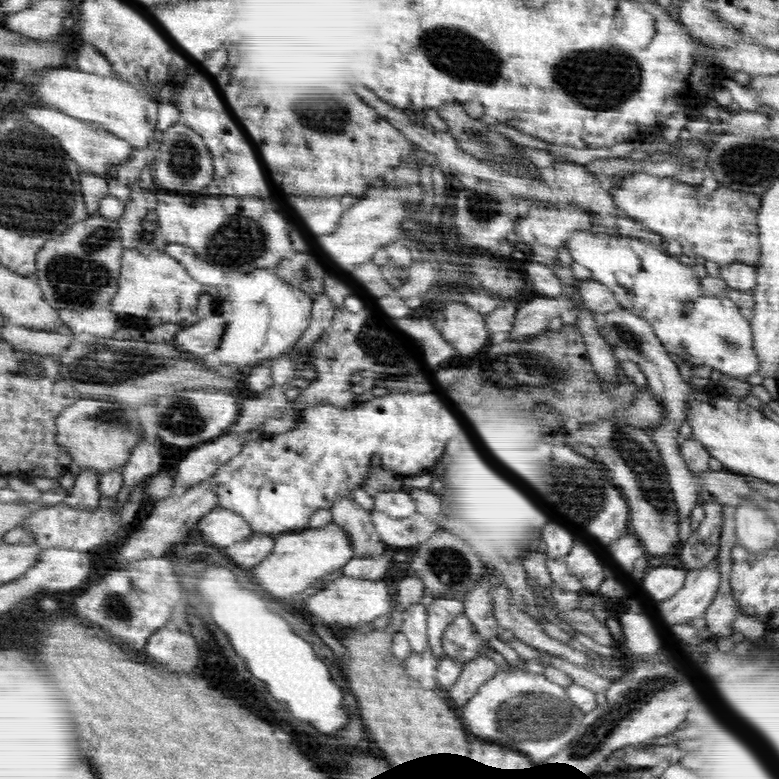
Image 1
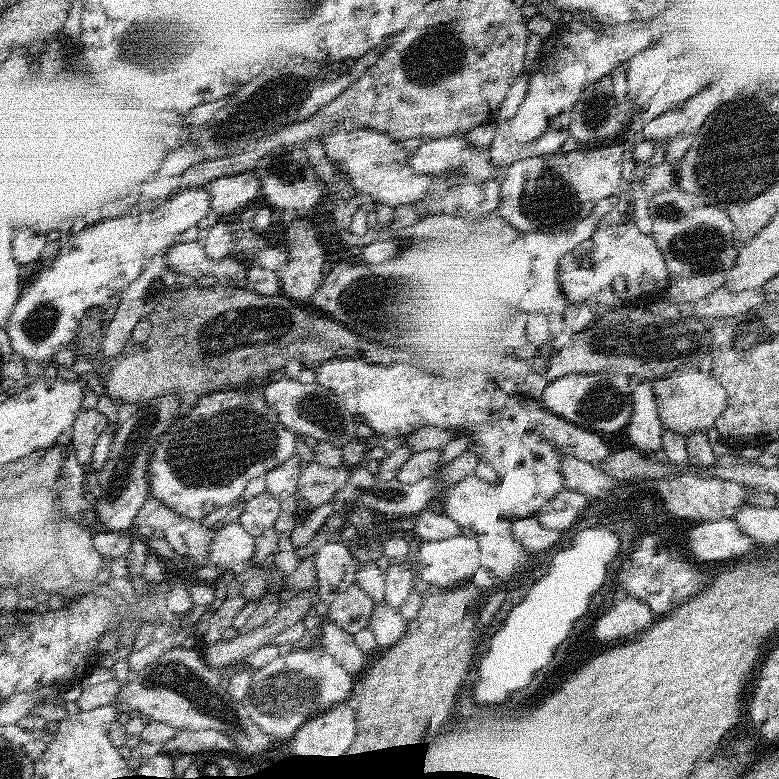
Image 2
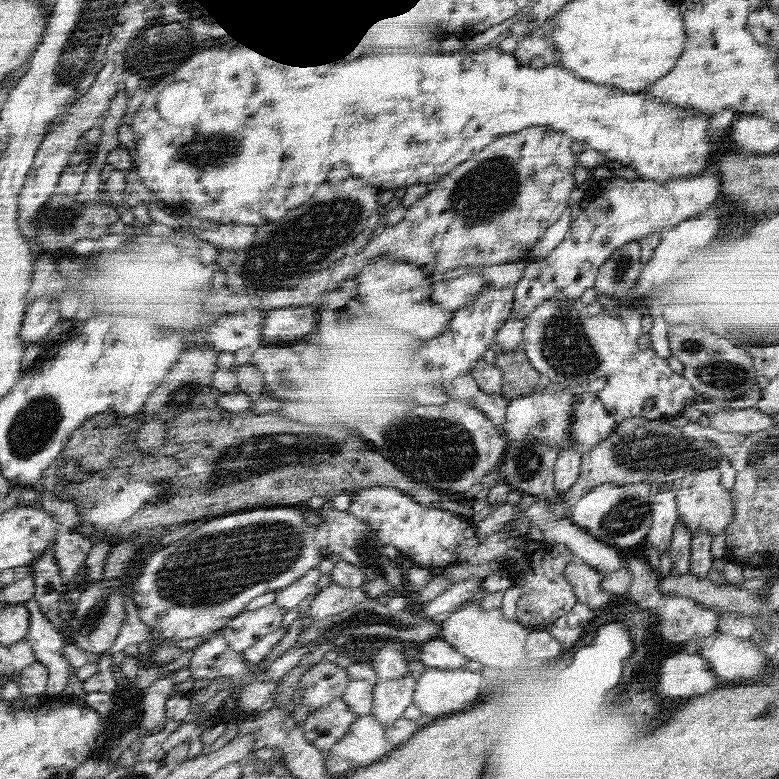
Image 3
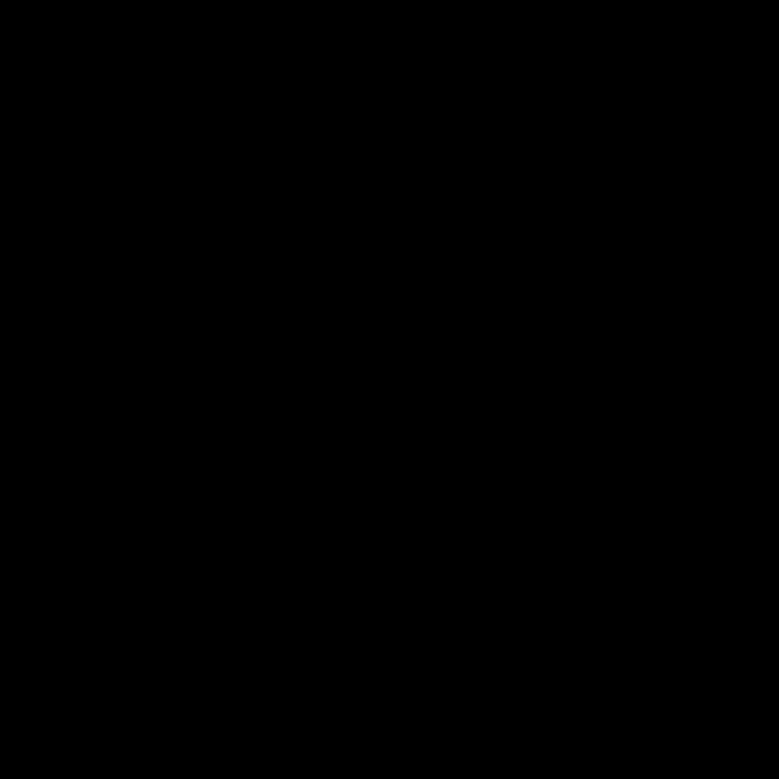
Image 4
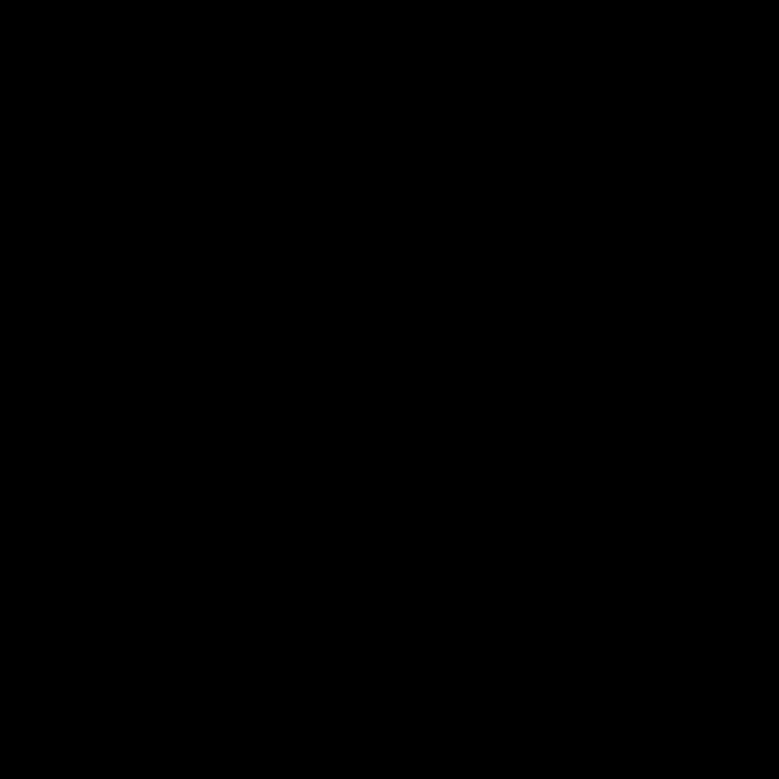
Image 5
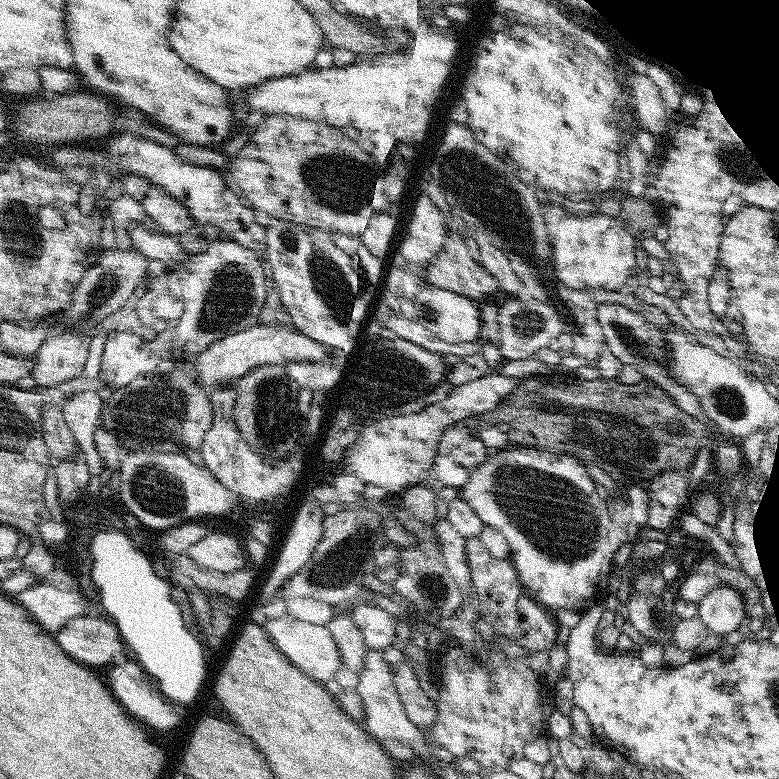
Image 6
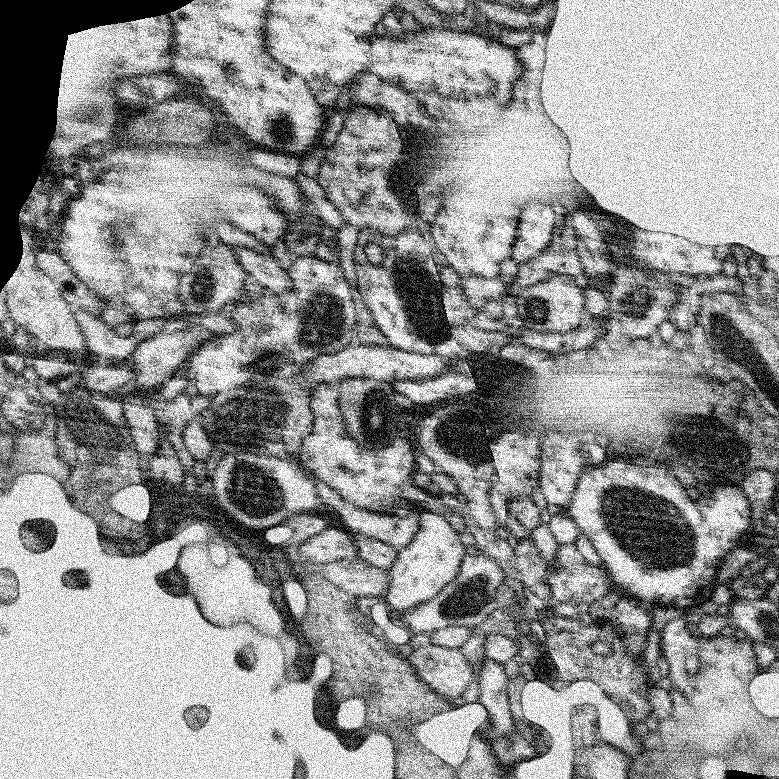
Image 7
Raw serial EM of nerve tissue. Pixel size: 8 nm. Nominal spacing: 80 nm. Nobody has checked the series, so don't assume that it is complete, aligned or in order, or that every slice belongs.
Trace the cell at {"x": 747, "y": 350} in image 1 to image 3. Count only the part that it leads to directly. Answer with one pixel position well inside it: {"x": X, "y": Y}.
{"x": 110, "y": 362}

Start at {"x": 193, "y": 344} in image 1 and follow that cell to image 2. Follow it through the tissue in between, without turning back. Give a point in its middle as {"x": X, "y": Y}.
{"x": 578, "y": 285}

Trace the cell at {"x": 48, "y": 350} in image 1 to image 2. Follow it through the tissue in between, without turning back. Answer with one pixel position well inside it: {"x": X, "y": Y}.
{"x": 718, "y": 303}

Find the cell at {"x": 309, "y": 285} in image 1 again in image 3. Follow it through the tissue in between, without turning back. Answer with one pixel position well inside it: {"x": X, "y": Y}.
{"x": 518, "y": 377}

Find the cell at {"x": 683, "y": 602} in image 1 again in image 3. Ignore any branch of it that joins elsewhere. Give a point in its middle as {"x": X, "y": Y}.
{"x": 47, "y": 641}

